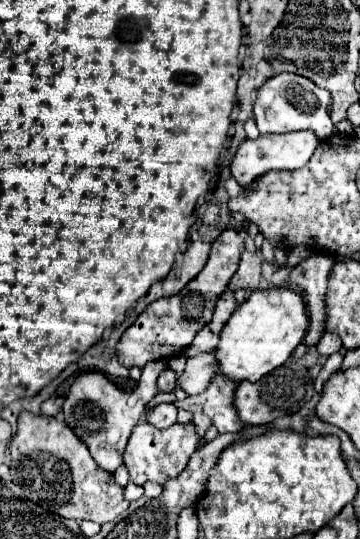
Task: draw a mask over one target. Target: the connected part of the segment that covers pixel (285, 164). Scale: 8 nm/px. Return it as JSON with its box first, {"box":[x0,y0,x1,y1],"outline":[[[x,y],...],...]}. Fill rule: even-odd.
{"box":[231,132,319,186],"outline":[[[291,132],[291,134],[259,134],[257,140],[249,140],[245,138],[233,160],[231,160],[231,174],[233,178],[245,186],[251,184],[255,178],[263,176],[265,172],[271,170],[295,170],[301,168],[303,164],[307,164],[307,160],[311,158],[311,152],[319,146],[319,138],[313,132]]]}

